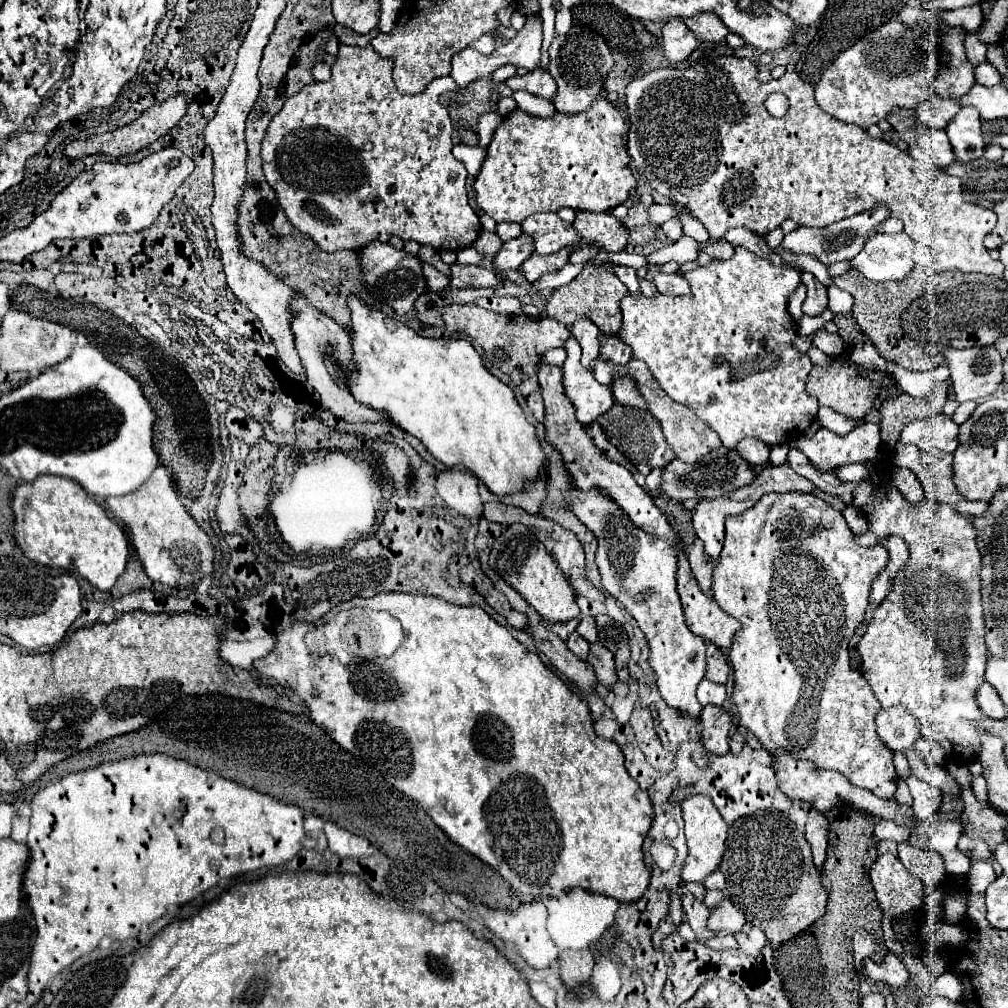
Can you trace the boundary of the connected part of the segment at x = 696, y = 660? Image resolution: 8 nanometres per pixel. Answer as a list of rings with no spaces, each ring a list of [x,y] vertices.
[[[577,487],[567,493],[567,499],[571,503],[573,513],[581,523],[585,523],[597,537],[599,549],[595,563],[601,573],[603,587],[635,617],[639,629],[645,633],[649,641],[649,663],[657,675],[657,687],[665,703],[673,709],[685,711],[691,717],[699,717],[701,703],[695,697],[697,683],[705,677],[705,641],[699,635],[693,635],[685,627],[685,617],[681,609],[681,601],[677,595],[677,555],[679,549],[669,539],[657,539],[653,535],[645,535],[639,527],[631,523],[631,519],[601,491],[579,491]]]

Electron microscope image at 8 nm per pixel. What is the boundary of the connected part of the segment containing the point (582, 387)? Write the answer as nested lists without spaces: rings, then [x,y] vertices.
[[[575,337],[567,339],[565,349],[567,349],[567,359],[565,359],[563,367],[561,367],[561,371],[563,371],[563,389],[565,389],[567,399],[575,405],[575,417],[577,417],[577,421],[581,425],[589,425],[589,423],[593,423],[599,415],[603,415],[613,405],[613,393],[611,393],[611,387],[601,385],[601,383],[595,381],[591,369],[585,369],[579,363],[579,359],[581,359],[581,347],[579,347],[579,343],[577,343]]]

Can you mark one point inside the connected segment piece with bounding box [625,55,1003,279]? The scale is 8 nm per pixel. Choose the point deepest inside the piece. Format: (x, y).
(701, 136)

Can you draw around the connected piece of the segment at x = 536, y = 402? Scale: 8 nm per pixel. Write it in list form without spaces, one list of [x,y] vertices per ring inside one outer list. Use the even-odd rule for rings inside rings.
[[[539,389],[527,397],[527,407],[529,407],[531,413],[537,417],[537,421],[543,421],[543,411],[545,411],[545,407],[543,407],[543,399],[541,399],[541,395],[539,395]]]

